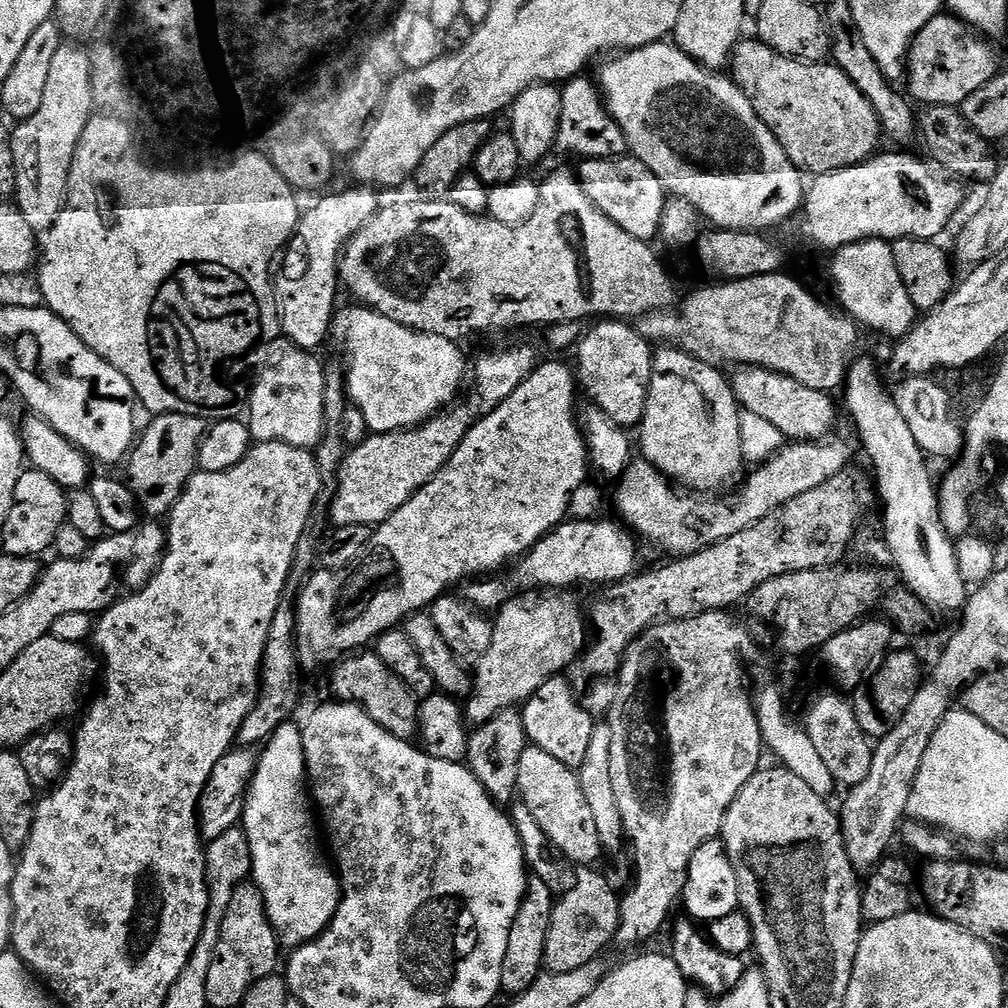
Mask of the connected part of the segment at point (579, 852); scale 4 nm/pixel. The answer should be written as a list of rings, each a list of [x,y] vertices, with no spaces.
[[[528,747],[518,762],[518,796],[523,804],[530,806],[535,820],[546,830],[546,835],[566,859],[576,866],[592,866],[602,856],[597,823],[593,811],[586,802],[580,785],[580,777],[558,758],[550,758],[546,750]]]

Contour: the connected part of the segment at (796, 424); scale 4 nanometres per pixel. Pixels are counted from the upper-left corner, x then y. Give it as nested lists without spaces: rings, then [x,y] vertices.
[[[740,366],[731,373],[730,383],[734,390],[736,403],[744,412],[766,418],[778,431],[784,435],[788,442],[820,442],[833,435],[832,427],[836,424],[836,404],[833,397],[822,390],[810,390],[810,386],[802,386],[802,382],[794,382],[786,374],[771,372],[765,368],[749,368]]]

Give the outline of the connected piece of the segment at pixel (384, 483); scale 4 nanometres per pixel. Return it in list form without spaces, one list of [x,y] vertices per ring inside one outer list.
[[[528,344],[504,348],[501,352],[484,352],[476,364],[474,360],[476,381],[465,404],[453,403],[416,428],[369,434],[360,444],[349,447],[336,475],[336,490],[331,497],[331,523],[337,528],[385,524],[398,509],[410,502],[413,494],[430,482],[430,478],[434,478],[434,474],[438,474],[438,470],[442,470],[442,466],[446,466],[446,462],[450,462],[454,450],[458,450],[472,425],[506,402],[506,398],[526,382],[537,363],[536,352]]]

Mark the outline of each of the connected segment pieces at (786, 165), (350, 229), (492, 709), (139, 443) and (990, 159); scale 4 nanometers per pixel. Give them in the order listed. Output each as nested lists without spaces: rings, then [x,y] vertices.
[[[665,41],[633,48],[609,60],[598,79],[608,112],[623,130],[631,155],[654,172],[669,195],[687,200],[703,219],[712,220],[723,231],[768,232],[803,209],[803,173],[790,162],[731,77],[702,67],[675,44]]]
[[[352,186],[345,192],[324,196],[300,218],[298,241],[304,247],[304,269],[301,272],[284,272],[275,277],[276,305],[280,308],[280,331],[300,348],[320,350],[324,339],[334,328],[338,311],[336,287],[341,287],[340,260],[351,239],[376,217],[382,201],[372,186]]]
[[[554,592],[551,594],[543,595],[546,596],[540,600],[534,600],[532,598],[520,598],[517,599],[516,596],[511,597],[504,605],[497,611],[493,621],[492,634],[490,647],[484,655],[480,656],[477,659],[476,664],[477,668],[474,668],[474,677],[473,677],[473,691],[464,704],[465,717],[467,721],[474,726],[479,726],[485,724],[486,721],[489,721],[490,718],[494,718],[498,713],[504,712],[508,708],[517,707],[528,700],[534,693],[537,692],[538,688],[542,686],[543,682],[548,680],[552,676],[561,675],[571,663],[574,664],[579,657],[581,648],[585,645],[586,639],[584,640],[584,628],[586,632],[586,626],[582,624],[582,618],[584,622],[584,614],[580,612],[580,608],[577,602],[568,597],[567,593],[564,592]]]
[[[161,412],[151,417],[152,421],[148,425],[143,425],[134,447],[127,457],[128,476],[126,483],[136,497],[139,511],[144,512],[148,518],[164,518],[172,511],[172,507],[178,502],[178,498],[184,493],[184,488],[188,480],[198,471],[200,462],[200,444],[204,441],[209,425],[201,416],[191,416],[190,414],[178,414],[177,412]]]
[[[925,107],[917,117],[919,137],[939,169],[961,181],[984,180],[991,182],[999,171],[999,161],[991,151],[991,141],[982,138],[970,127],[965,118],[954,107]]]

